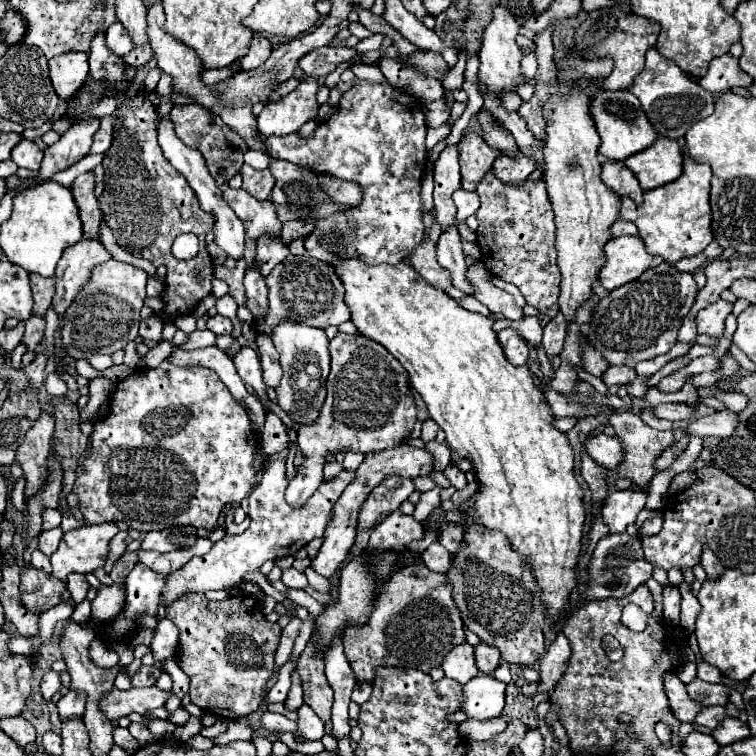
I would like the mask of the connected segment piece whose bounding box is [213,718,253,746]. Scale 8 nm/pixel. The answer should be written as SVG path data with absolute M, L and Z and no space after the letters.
M241 718L241 720L229 722L227 732L215 736L215 738L213 738L213 744L215 744L215 746L223 746L223 744L229 744L229 742L233 742L233 740L251 740L251 736L253 736L253 732L251 732L251 728L247 726L247 720Z

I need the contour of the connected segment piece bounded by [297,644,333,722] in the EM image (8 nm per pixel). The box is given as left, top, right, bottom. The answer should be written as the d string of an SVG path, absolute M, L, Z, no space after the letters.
M307 644L305 652L301 654L297 662L297 672L301 674L301 686L303 686L303 700L307 706L315 710L315 714L327 722L331 720L331 704L333 704L333 690L327 684L325 672L323 672L323 656L313 656L313 648Z

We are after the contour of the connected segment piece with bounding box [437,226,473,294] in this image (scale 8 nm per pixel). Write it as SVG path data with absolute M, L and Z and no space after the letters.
M449 228L441 232L439 244L437 244L437 262L441 268L451 272L451 284L459 288L463 294L473 294L473 284L469 284L465 272L467 272L467 262L461 250L461 238L457 228Z

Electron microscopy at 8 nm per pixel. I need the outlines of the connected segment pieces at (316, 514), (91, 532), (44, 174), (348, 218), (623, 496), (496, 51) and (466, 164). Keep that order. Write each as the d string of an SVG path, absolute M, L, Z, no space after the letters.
M269 460L265 462L265 472L259 478L259 484L249 494L249 528L241 536L225 534L205 556L197 556L189 560L175 574L165 576L165 592L161 592L161 606L169 606L179 596L207 592L207 590L229 590L243 582L243 576L251 570L259 570L263 562L277 560L283 556L297 554L303 546L307 546L315 536L323 536L325 526L329 522L331 510L349 482L355 478L353 470L341 470L331 482L325 482L317 488L317 492L307 500L303 508L289 508L285 502L285 460Z
M115 522L87 524L63 534L63 540L57 552L51 556L53 576L61 582L67 582L67 576L73 572L89 574L97 568L103 568L109 558L109 542L119 532Z
M87 120L71 126L55 144L51 144L45 150L45 158L39 168L39 178L41 180L51 178L53 174L73 166L83 156L87 156L97 128L99 128L99 120Z
M359 80L349 92L343 94L343 98L337 104L337 112L321 122L311 136L301 136L301 132L295 132L291 136L269 136L265 140L265 150L271 158L287 160L297 166L309 168L317 174L331 174L341 180L357 182L363 192L363 200L357 206L351 206L347 210L337 210L327 218L317 220L311 234L305 236L305 250L309 256L335 266L339 260L359 258L365 264L399 264L409 258L413 248L421 244L423 240L423 220L421 220L421 176L423 166L427 160L427 148L425 148L425 134L427 124L425 116L421 112L421 102L415 96L409 96L397 88L393 88L387 80L383 84L371 84L365 80Z
M613 490L603 506L603 520L611 532L625 532L625 528L637 520L645 502L647 494L643 490Z
M505 6L495 8L493 12L493 20L483 28L483 38L481 38L481 50L479 50L479 60L481 60L481 68L479 68L479 80L499 96L501 90L513 90L515 84L523 82L521 76L521 58L523 52L515 42L515 36L521 28L521 24L517 22L519 18Z
M465 132L459 142L459 162L461 162L461 186L465 190L475 190L485 172L493 166L497 150L489 148L477 132Z

